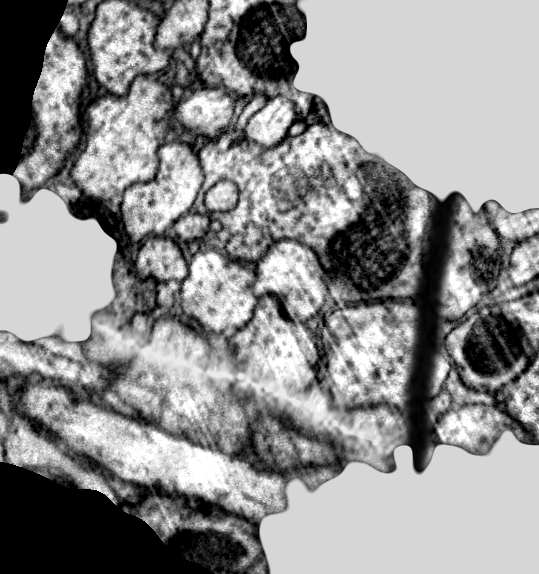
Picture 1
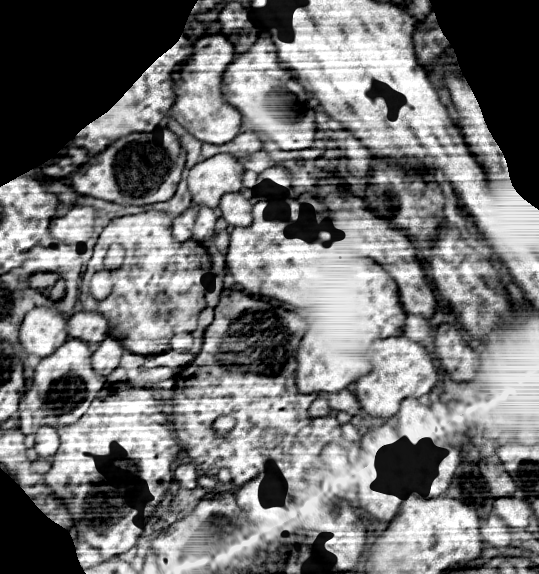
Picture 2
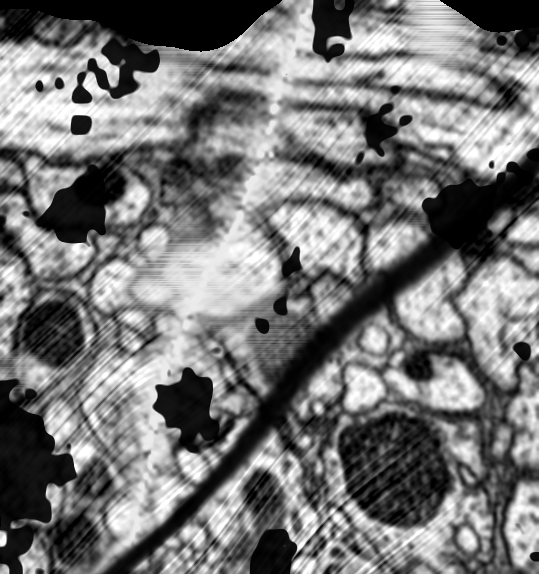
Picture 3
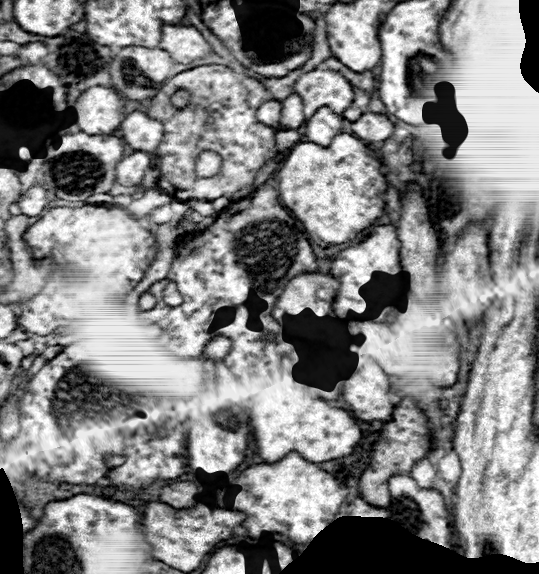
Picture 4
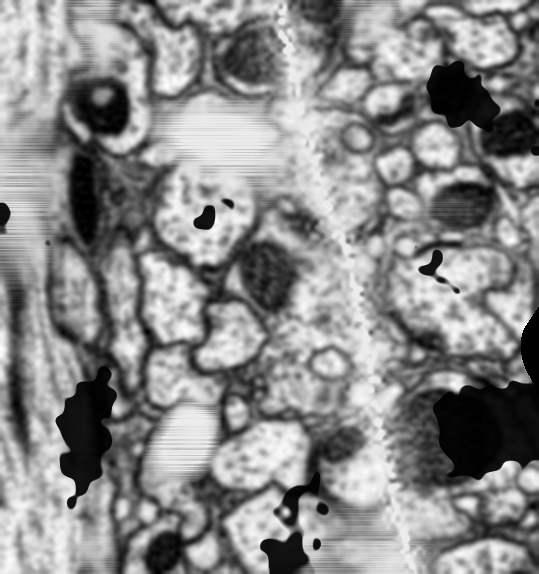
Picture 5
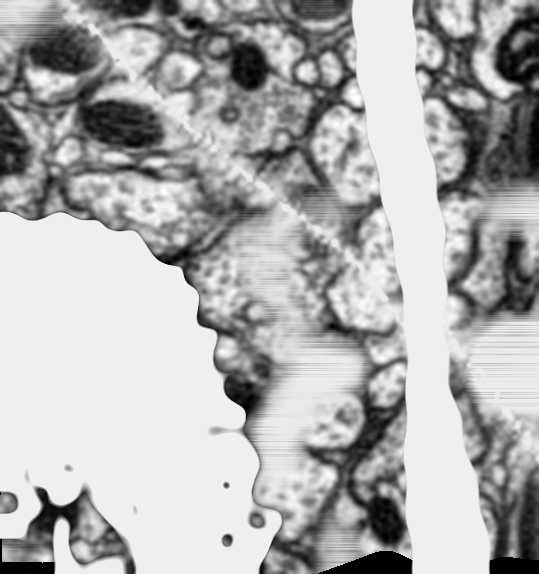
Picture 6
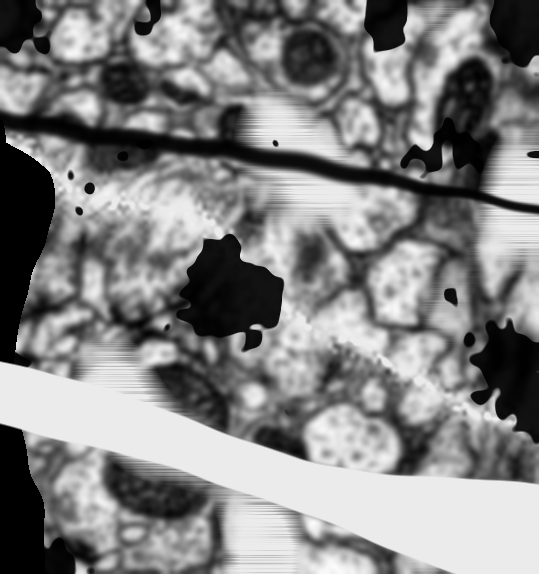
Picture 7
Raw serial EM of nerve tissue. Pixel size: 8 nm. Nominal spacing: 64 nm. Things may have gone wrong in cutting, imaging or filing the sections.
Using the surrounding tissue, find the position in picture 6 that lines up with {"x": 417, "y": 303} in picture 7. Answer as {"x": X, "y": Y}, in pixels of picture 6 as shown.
{"x": 451, "y": 263}

